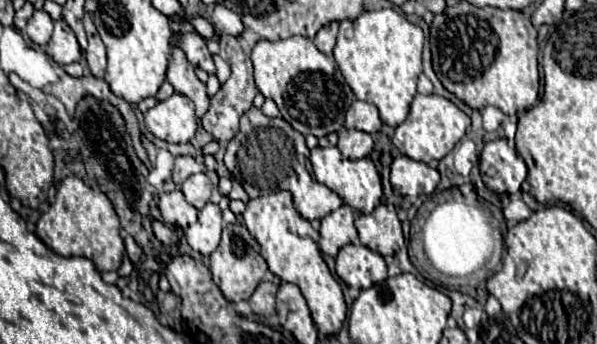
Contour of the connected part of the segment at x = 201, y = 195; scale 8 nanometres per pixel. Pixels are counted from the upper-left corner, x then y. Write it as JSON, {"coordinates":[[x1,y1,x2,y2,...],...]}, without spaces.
{"coordinates":[[199,172,199,174,193,174,191,178,187,178,181,184,181,190,183,190,187,202,193,204,197,210,201,210,209,202,209,198,211,198,213,184,211,184,211,180,207,178,205,172]]}

